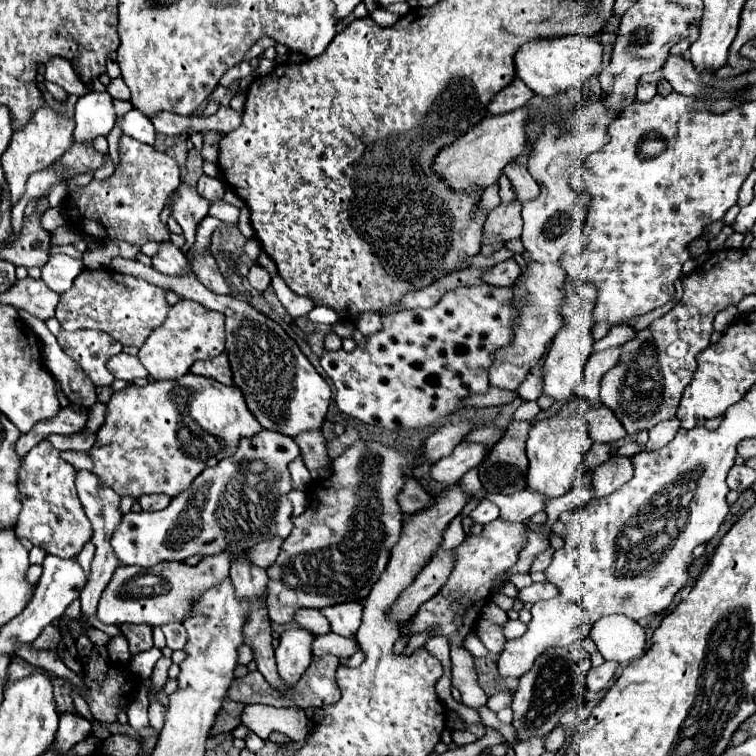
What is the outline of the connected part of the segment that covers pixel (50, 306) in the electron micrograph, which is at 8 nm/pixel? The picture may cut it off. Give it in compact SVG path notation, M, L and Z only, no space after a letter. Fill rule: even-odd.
M31 277L13 283L1 295L3 305L11 305L13 309L23 309L41 321L47 321L55 315L57 301L59 295L45 289L45 283L41 279L31 279Z

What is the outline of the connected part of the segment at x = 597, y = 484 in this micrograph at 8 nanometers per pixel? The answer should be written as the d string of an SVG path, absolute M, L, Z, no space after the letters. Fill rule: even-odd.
M611 457L607 463L593 469L595 497L607 497L633 477L631 457Z

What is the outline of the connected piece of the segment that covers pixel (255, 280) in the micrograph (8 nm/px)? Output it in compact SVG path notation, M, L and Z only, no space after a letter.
M260 265L252 266L247 278L250 285L260 292L264 292L271 283L271 277L269 273Z

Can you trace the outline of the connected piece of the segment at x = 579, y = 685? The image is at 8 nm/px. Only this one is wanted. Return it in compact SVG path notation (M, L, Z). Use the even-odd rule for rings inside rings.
M573 643L569 647L555 647L541 653L529 673L519 679L519 687L513 695L511 709L515 713L513 727L519 741L529 741L531 737L549 735L549 721L541 717L541 713L559 713L561 717L577 709L581 705L581 697L585 693L585 675L591 669L589 653L581 647L581 643Z

